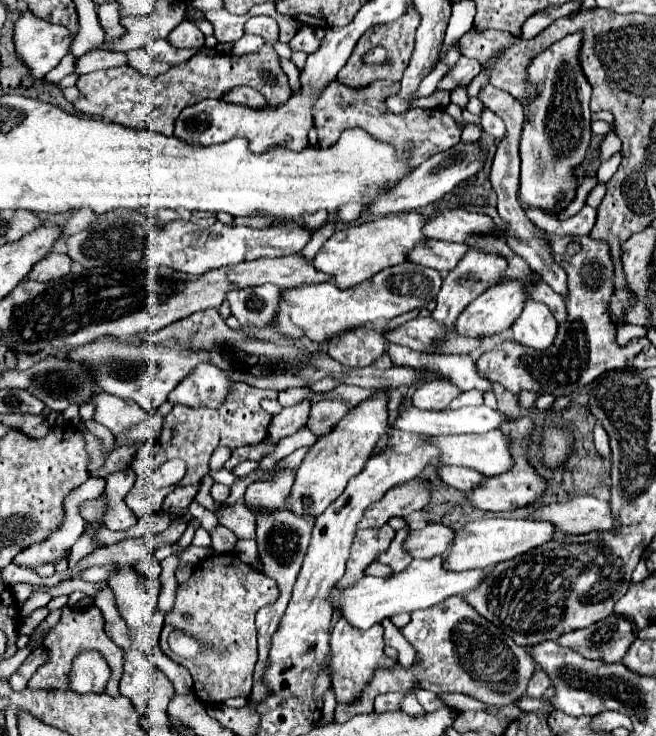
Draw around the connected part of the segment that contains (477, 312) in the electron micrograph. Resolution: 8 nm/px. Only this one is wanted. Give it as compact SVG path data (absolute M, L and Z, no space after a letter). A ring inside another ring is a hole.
M500 280L496 286L488 288L484 294L480 294L476 300L472 300L466 306L466 310L462 310L462 314L456 320L456 328L462 336L474 336L474 338L500 334L500 332L508 330L512 326L512 322L520 316L520 310L524 308L524 298L528 298L528 290L524 290L524 286L520 286L520 282ZM470 324L482 324L482 328L486 328L486 330L476 330L476 326L470 326Z

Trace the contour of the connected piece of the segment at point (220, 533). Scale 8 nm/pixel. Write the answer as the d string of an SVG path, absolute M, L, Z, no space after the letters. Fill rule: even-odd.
M218 526L216 530L212 530L210 536L212 536L212 548L216 550L216 554L232 552L234 546L236 546L236 542L238 542L236 534L232 530L224 528L224 526Z

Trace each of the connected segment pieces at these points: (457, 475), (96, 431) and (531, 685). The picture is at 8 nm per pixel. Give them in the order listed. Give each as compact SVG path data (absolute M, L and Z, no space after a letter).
M444 466L440 470L440 476L446 484L458 488L458 490L472 490L472 486L480 486L480 480L484 482L484 474L480 474L478 470L464 470L462 466Z
M94 420L88 421L84 424L84 427L92 434L98 436L102 440L102 444L108 454L115 450L114 436L111 431L105 426L95 422Z
M536 670L536 674L532 674L530 682L528 682L528 688L526 688L526 694L532 696L532 698L542 698L544 690L548 690L550 682L548 682L548 676L544 670Z

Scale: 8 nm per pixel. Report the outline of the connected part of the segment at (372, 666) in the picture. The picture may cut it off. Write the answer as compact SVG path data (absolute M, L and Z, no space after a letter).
M342 618L332 630L330 638L330 650L332 650L332 662L328 664L328 670L332 670L332 682L336 690L336 700L338 702L352 702L358 694L364 682L368 682L374 674L376 668L392 668L396 662L390 660L384 654L384 628L382 624L376 624L368 630L356 630L354 626L348 626Z

